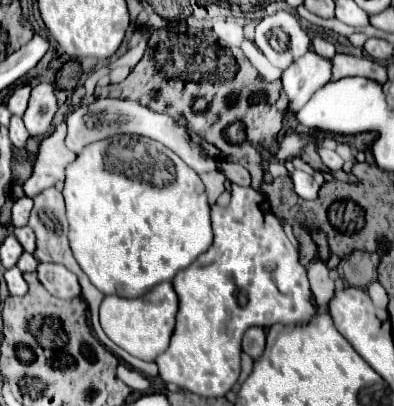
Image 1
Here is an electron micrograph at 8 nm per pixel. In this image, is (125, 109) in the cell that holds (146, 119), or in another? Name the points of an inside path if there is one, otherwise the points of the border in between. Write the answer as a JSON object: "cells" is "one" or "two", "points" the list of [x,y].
{"cells":"one","points":[[136,111]]}

